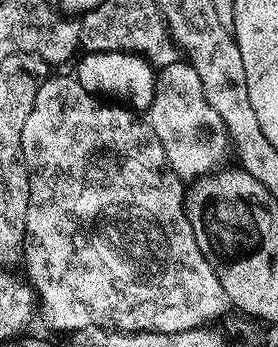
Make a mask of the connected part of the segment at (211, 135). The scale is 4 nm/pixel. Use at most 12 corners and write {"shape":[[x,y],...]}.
{"shape":[[186,60],[158,70],[145,120],[181,179],[227,128]]}

